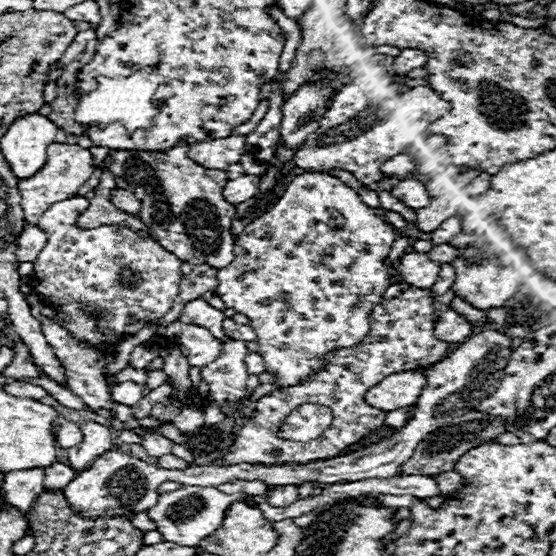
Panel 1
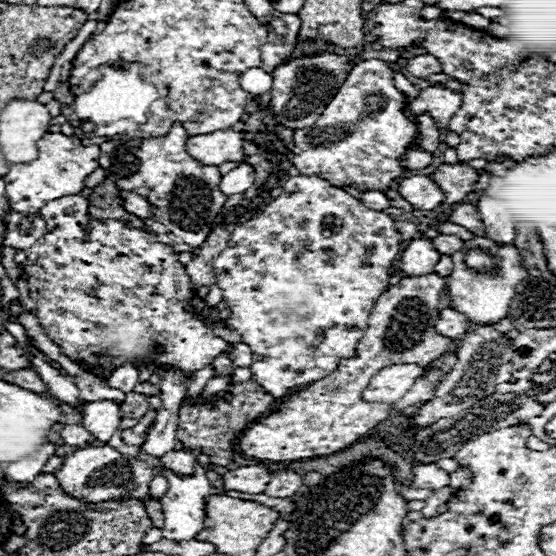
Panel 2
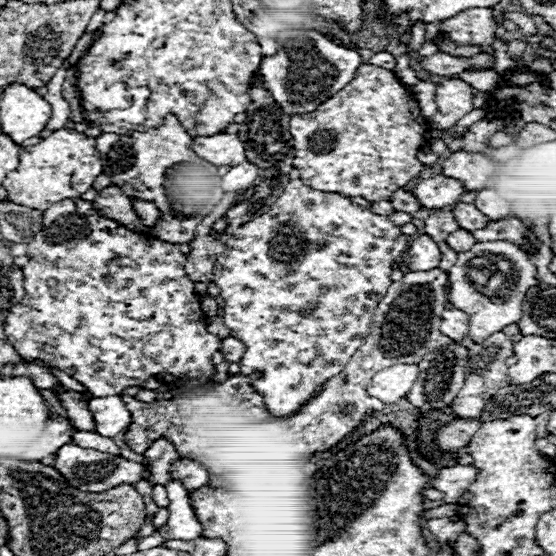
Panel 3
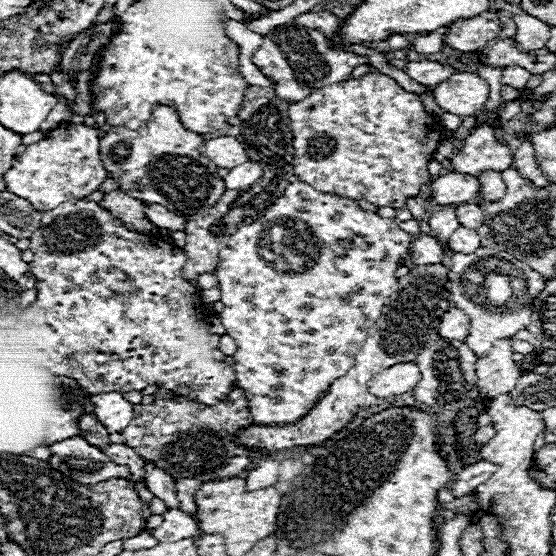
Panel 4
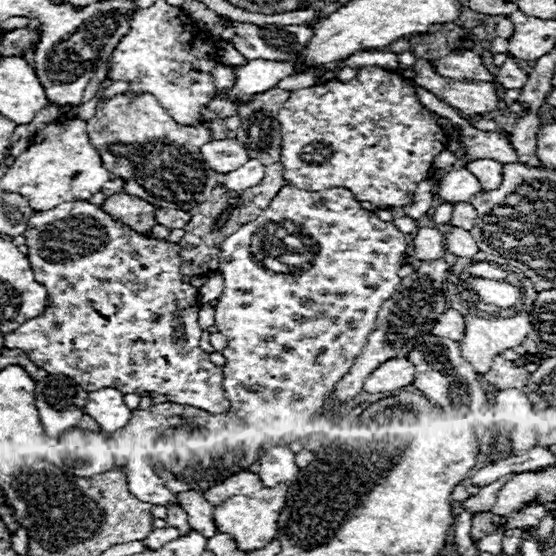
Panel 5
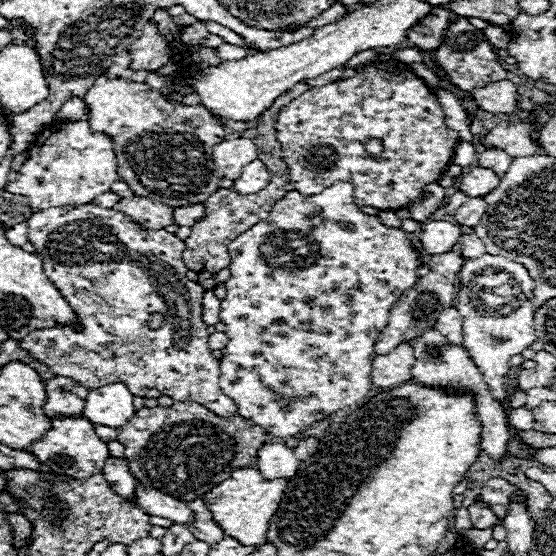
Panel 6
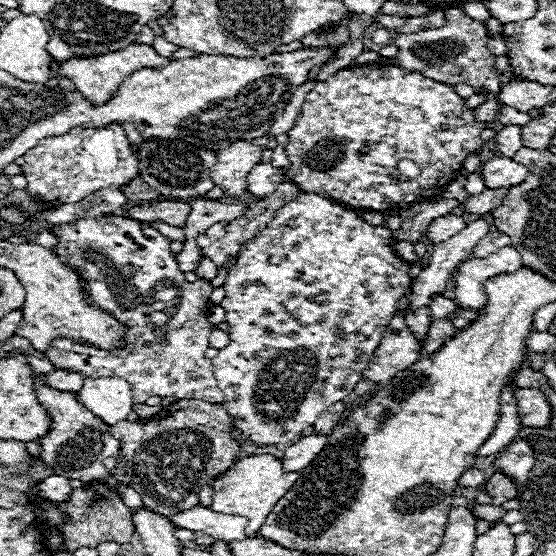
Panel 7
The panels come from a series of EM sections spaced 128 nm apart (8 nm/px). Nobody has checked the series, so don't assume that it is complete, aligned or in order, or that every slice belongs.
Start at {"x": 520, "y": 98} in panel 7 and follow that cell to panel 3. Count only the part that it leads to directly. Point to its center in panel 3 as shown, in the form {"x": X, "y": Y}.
{"x": 454, "y": 98}

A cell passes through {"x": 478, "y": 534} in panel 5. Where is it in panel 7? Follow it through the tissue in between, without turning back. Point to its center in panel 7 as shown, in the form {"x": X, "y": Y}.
{"x": 499, "y": 487}

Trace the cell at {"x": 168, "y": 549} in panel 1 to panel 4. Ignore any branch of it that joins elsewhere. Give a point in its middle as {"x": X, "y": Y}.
{"x": 212, "y": 547}

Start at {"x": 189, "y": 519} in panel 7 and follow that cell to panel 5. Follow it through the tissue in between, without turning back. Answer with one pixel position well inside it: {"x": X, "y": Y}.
{"x": 143, "y": 483}

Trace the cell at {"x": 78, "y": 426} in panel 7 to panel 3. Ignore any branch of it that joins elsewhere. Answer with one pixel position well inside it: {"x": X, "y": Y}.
{"x": 90, "y": 471}

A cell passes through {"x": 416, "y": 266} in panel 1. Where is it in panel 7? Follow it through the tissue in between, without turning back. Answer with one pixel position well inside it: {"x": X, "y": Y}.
{"x": 444, "y": 228}

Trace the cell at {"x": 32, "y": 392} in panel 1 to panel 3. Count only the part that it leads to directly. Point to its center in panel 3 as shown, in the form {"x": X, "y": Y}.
{"x": 41, "y": 377}

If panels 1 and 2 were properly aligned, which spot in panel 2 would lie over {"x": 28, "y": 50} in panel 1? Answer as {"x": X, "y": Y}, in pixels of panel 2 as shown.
{"x": 24, "y": 45}

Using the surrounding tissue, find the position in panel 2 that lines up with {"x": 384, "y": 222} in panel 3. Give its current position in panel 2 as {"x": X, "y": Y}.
{"x": 384, "y": 222}

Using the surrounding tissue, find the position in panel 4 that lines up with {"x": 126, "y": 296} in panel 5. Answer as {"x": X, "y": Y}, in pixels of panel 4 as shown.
{"x": 131, "y": 296}

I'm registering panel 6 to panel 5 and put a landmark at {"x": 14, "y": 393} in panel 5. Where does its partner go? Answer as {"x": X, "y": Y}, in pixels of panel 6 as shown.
{"x": 19, "y": 393}

